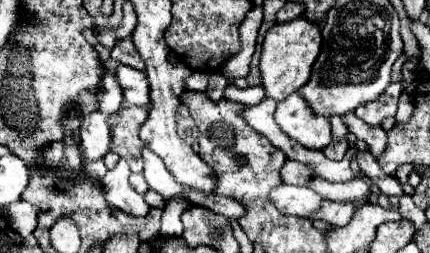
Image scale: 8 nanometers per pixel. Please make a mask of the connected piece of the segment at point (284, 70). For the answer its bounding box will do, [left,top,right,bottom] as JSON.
[258,16,322,102]

